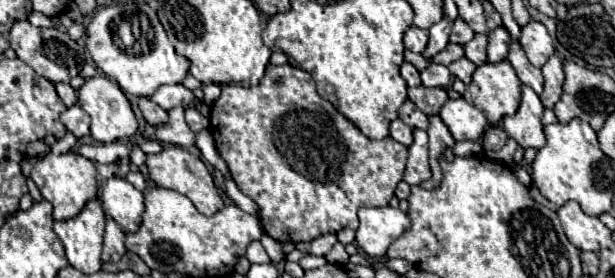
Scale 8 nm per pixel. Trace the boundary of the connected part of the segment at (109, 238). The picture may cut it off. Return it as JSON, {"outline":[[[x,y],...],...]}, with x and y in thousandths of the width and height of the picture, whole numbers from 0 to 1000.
{"outline":[[[172,788],[172,831],[169,831],[169,903],[166,939],[195,939],[195,924],[205,910],[202,881],[205,838],[189,809],[185,788]]]}

